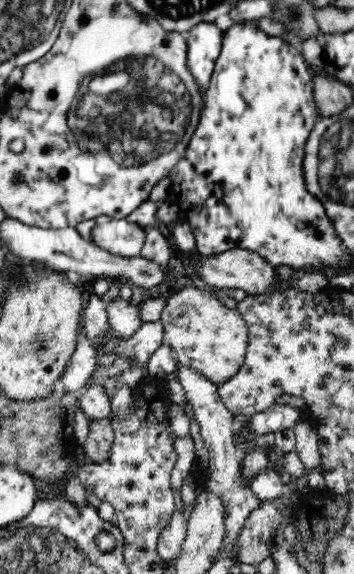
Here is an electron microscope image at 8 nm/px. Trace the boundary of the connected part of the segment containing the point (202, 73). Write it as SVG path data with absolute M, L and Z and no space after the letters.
M198 23L186 33L186 60L200 90L208 89L214 65L222 49L222 29L216 23Z

